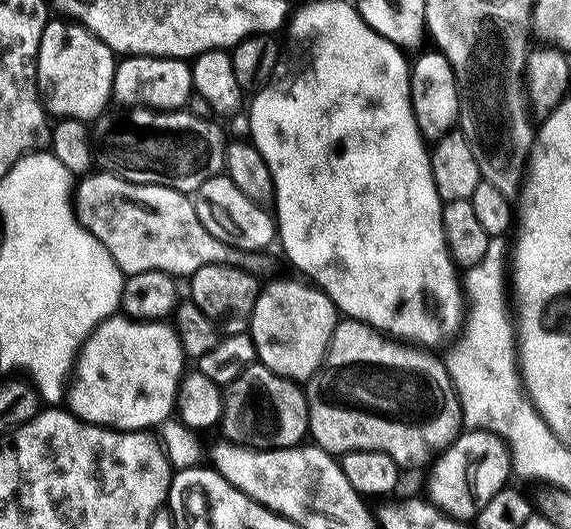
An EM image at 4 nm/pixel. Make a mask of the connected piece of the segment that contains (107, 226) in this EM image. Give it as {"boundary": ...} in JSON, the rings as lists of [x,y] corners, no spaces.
{"boundary":[[[108,171],[100,172],[80,178],[75,189],[75,208],[81,224],[107,247],[122,274],[154,269],[185,279],[199,271],[199,267],[233,265],[261,279],[270,276],[273,261],[268,252],[236,249],[215,239],[215,235],[203,227],[196,204],[186,194],[166,185],[140,185],[114,177]]]}

